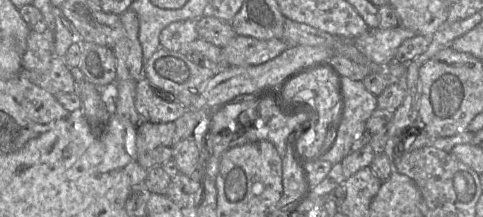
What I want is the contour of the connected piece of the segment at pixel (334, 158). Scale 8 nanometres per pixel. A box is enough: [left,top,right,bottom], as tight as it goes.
[322,77,377,165]

